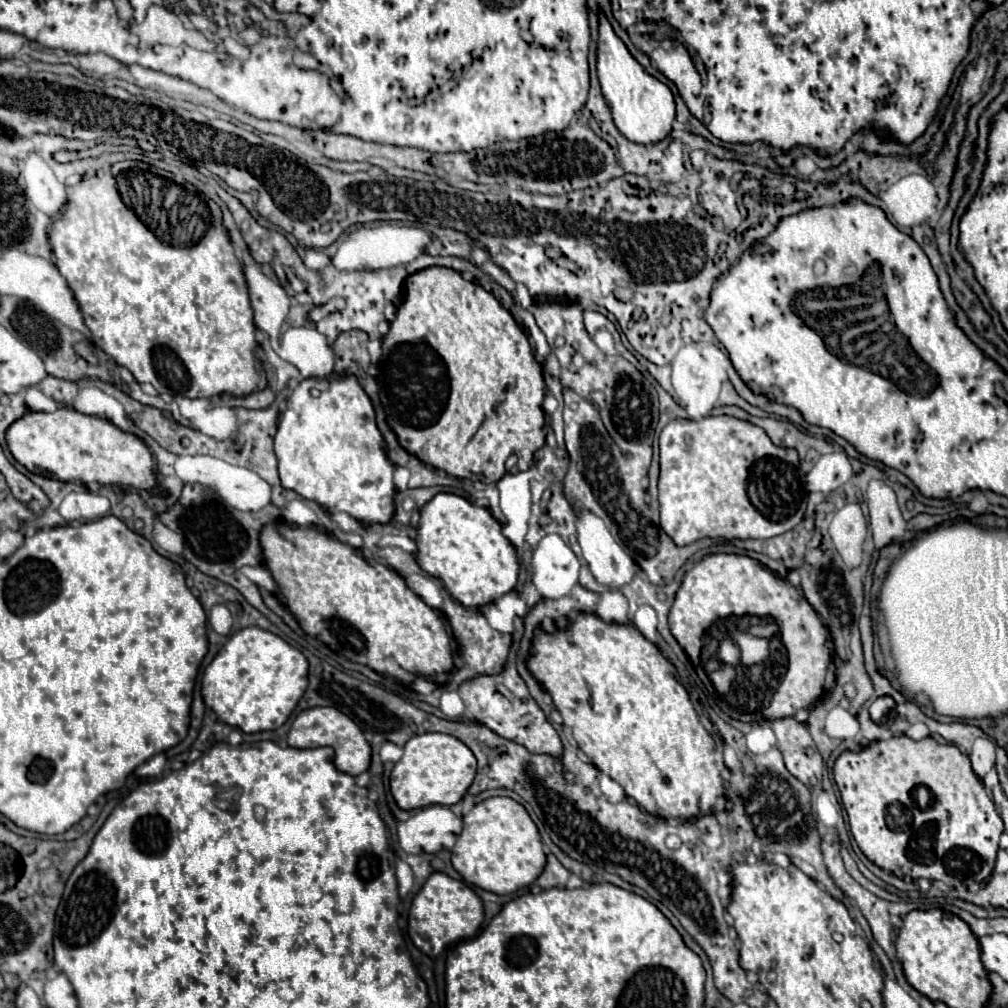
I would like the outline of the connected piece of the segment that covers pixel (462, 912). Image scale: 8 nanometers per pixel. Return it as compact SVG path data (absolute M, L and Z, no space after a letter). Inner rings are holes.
M433 872L413 898L409 910L409 936L421 952L431 958L437 958L449 944L473 938L483 920L483 902L465 882L449 878L441 872Z

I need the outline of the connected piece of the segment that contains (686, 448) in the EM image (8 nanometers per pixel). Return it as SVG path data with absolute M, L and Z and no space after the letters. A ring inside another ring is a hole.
M733 418L671 420L659 434L661 528L677 546L705 536L773 538L795 528L807 508L807 490L793 448L775 446L763 428Z

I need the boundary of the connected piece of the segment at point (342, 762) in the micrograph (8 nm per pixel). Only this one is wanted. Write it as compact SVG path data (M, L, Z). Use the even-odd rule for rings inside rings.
M311 708L311 710L303 710L287 736L287 744L293 748L317 748L317 746L331 746L335 750L335 766L341 772L359 776L361 772L365 772L371 764L371 746L365 740L361 728L349 718L345 716L341 710L337 708Z

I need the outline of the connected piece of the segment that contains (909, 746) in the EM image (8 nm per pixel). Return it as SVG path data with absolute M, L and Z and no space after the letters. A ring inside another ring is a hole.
M909 736L877 740L861 752L841 752L833 766L833 778L855 842L879 868L891 870L899 878L941 880L947 886L969 880L981 882L993 874L1003 822L993 800L987 796L983 782L973 772L967 754L963 754L955 744L939 744L931 736L919 742Z

